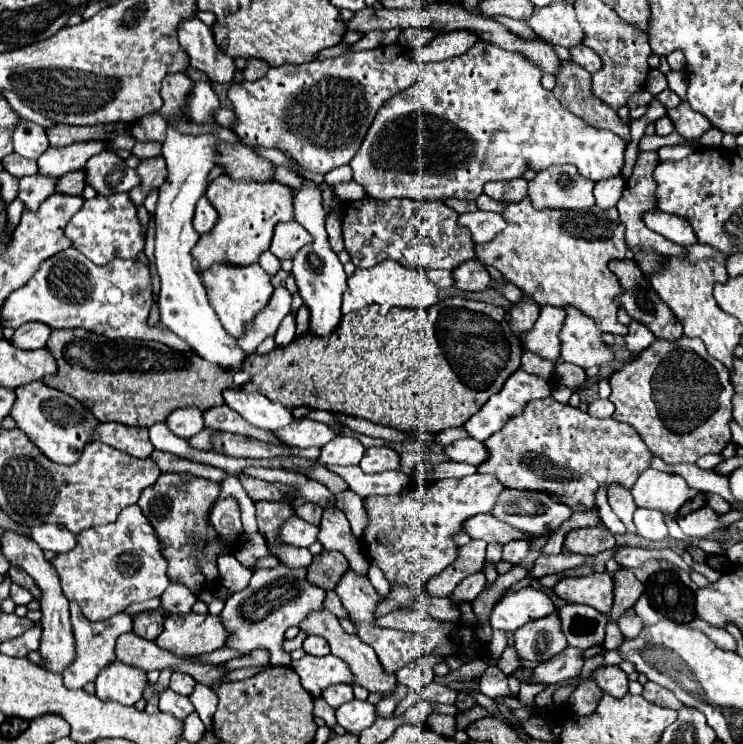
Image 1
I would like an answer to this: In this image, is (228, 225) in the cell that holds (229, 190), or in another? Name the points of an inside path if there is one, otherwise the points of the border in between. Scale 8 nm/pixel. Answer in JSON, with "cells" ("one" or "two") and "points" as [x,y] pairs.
{"cells":"one","points":[[228,208]]}

